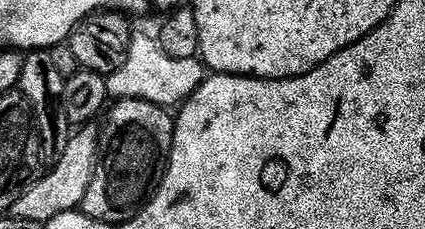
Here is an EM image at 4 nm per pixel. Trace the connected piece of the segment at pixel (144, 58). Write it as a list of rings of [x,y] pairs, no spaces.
[[[135,34],[130,40],[128,61],[124,61],[124,65],[120,65],[116,73],[106,76],[106,84],[111,100],[143,99],[155,103],[157,107],[174,109],[185,103],[207,78],[208,68],[201,58],[172,57],[161,48],[153,34],[151,36]]]

